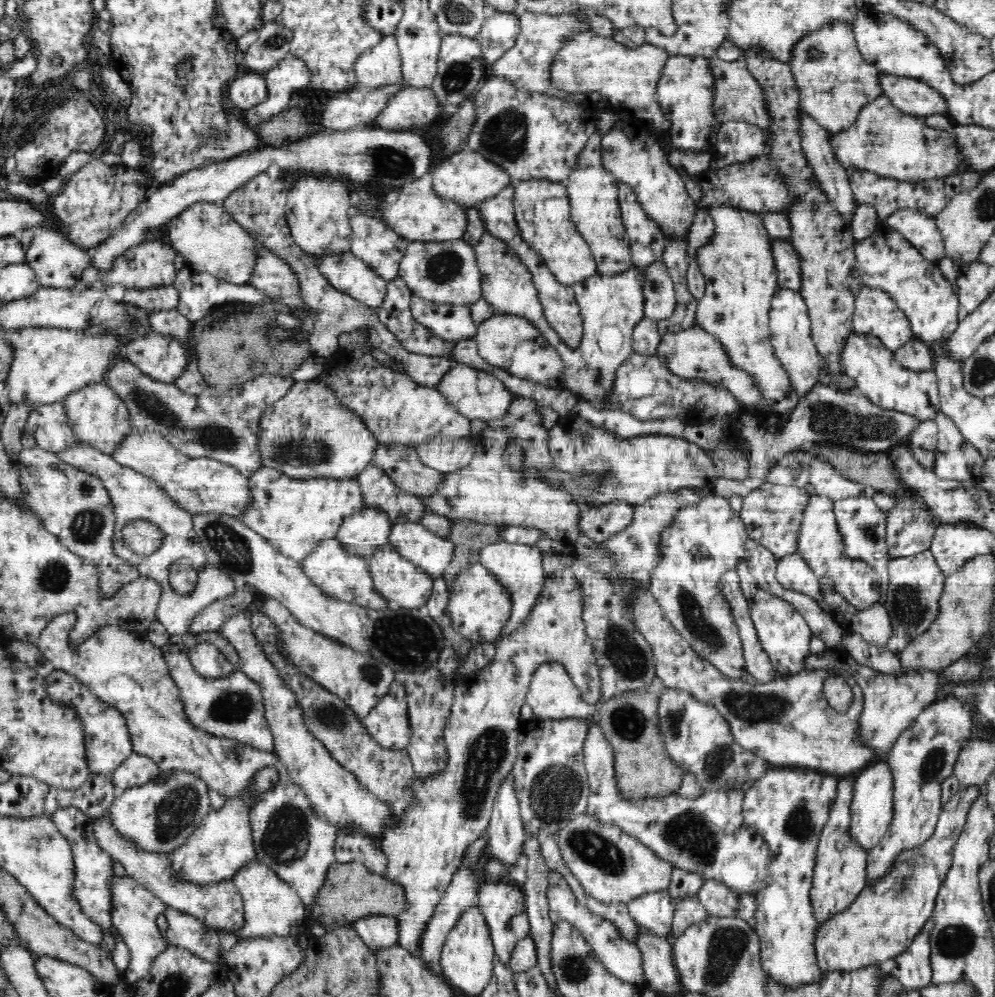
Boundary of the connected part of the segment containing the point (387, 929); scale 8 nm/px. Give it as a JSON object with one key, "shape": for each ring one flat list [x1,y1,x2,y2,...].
{"shape":[[371,915,353,923,356,933,373,951,398,945,399,921,396,917]]}

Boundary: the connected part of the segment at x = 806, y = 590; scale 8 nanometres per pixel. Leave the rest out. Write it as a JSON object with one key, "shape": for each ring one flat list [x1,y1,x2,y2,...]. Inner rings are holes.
{"shape":[[796,553,777,559,775,577,788,594,802,593,814,600,821,596,819,578]]}

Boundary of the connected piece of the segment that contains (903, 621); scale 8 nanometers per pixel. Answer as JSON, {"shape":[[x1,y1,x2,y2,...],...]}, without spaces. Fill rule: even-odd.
{"shape":[[930,550,914,556,891,558,888,562,889,585,885,607,888,609,892,625,892,635,887,648,892,653,900,653,917,636,928,630,939,613,939,600,946,580]]}

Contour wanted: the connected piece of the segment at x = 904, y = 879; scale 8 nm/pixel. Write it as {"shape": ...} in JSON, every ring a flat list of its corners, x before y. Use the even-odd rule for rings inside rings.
{"shape":[[975,785,958,789,942,807,934,832,919,847,899,852,889,873,873,883,868,881,844,912,838,912,819,924,813,947,821,972,851,971,871,964,880,965,910,946,924,923,934,916,935,900,951,867,953,848,979,788]]}

